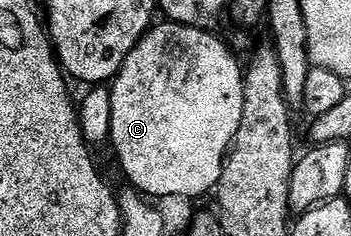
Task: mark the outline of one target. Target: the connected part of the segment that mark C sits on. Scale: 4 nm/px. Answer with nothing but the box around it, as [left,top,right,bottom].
[109,21,244,198]

